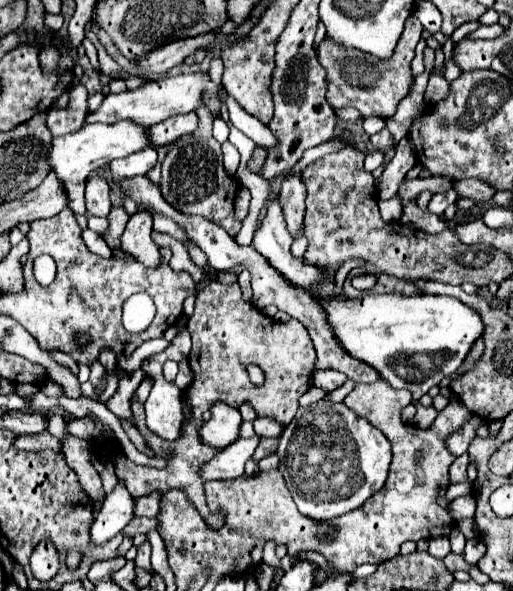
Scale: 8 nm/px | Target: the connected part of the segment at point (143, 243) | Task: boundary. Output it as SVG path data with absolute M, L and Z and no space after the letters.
M139 210L127 222L127 228L121 236L121 250L133 254L145 266L157 266L161 254L159 246L151 240L151 232L153 232L153 216L145 210Z

